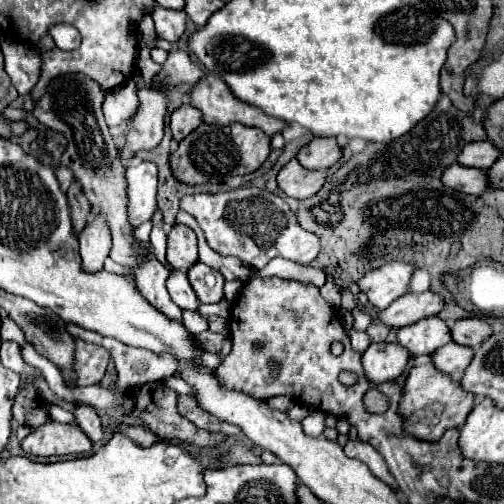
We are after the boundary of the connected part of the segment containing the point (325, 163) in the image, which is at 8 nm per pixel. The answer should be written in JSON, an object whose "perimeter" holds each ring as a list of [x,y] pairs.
{"perimeter":[[[314,138],[298,152],[296,158],[308,170],[326,170],[342,158],[342,148],[336,138]]]}

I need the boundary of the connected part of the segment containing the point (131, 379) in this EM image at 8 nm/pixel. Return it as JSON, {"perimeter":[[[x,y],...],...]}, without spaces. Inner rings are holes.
{"perimeter":[[[66,324],[66,330],[74,338],[82,338],[86,342],[104,346],[112,354],[112,360],[116,362],[116,370],[118,370],[118,380],[116,380],[114,392],[126,392],[138,384],[146,384],[150,380],[156,382],[162,376],[174,376],[174,370],[176,370],[174,356],[168,356],[168,354],[156,356],[154,352],[126,346],[114,338],[104,338],[98,332],[80,328],[76,324]]]}

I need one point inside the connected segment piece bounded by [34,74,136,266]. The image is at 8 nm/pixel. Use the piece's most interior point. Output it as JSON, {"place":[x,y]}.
{"place":[72,104]}

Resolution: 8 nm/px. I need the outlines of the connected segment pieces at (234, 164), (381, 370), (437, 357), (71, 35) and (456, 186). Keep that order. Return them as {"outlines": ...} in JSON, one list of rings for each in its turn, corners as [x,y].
{"outlines":[[[[200,124],[192,130],[174,152],[170,152],[170,168],[176,180],[184,184],[220,184],[232,176],[244,176],[262,166],[270,154],[270,136],[258,128],[248,128],[244,124]]],[[[378,342],[368,346],[368,350],[362,356],[362,364],[368,380],[374,380],[374,384],[380,384],[380,382],[396,380],[404,372],[408,358],[410,358],[408,350],[402,348],[398,342],[392,342],[392,344]]],[[[450,342],[444,348],[440,348],[440,352],[432,354],[432,362],[438,368],[442,368],[442,372],[446,372],[452,378],[460,380],[464,376],[464,370],[468,368],[472,356],[474,356],[472,348],[456,344],[456,342]]],[[[54,24],[48,30],[50,30],[48,34],[54,38],[54,42],[56,42],[56,46],[60,50],[76,50],[78,48],[80,34],[78,34],[78,30],[74,26],[68,26],[68,24],[58,24],[56,26]]],[[[452,164],[450,168],[446,168],[444,184],[448,184],[448,188],[452,190],[458,190],[462,194],[474,194],[474,196],[482,196],[484,192],[490,190],[486,170],[466,168],[460,164]]]]}

